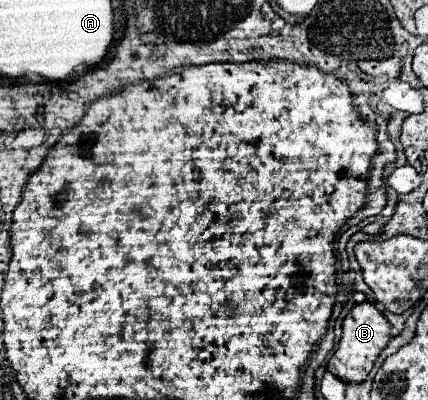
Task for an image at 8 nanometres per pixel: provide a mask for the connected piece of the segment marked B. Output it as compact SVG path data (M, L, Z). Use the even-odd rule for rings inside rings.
M369 300L355 304L343 320L343 334L337 350L331 354L327 362L327 370L333 372L343 382L361 382L367 378L379 352L387 346L389 340L391 340L391 324L383 316L383 312Z

